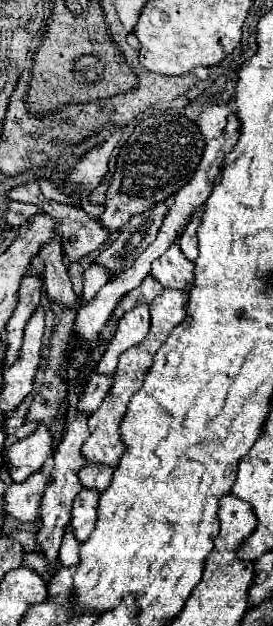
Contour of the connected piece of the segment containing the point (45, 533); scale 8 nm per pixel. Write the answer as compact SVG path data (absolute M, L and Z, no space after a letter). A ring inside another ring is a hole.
M77 413L75 419L67 425L63 439L61 439L61 443L57 445L57 449L53 453L55 467L53 467L51 479L49 479L45 491L43 491L41 515L39 515L39 531L35 535L35 541L39 545L39 553L45 555L51 573L55 571L57 553L59 553L59 547L61 547L61 541L63 541L63 533L65 533L65 527L67 527L67 523L71 519L71 503L73 503L75 495L81 491L77 473L85 465L83 463L83 455L81 455L81 447L87 441L87 435L89 435L89 431L87 431L87 415L85 413Z

